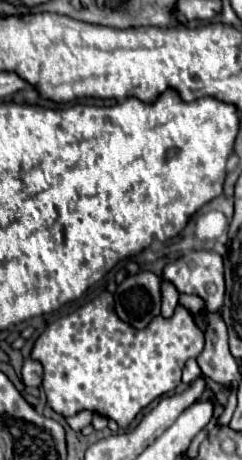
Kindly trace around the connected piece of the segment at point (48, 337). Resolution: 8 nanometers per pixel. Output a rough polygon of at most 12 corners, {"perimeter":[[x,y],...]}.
{"perimeter":[[102,293],[32,359],[48,405],[128,429],[204,349],[188,309],[136,331]]}

